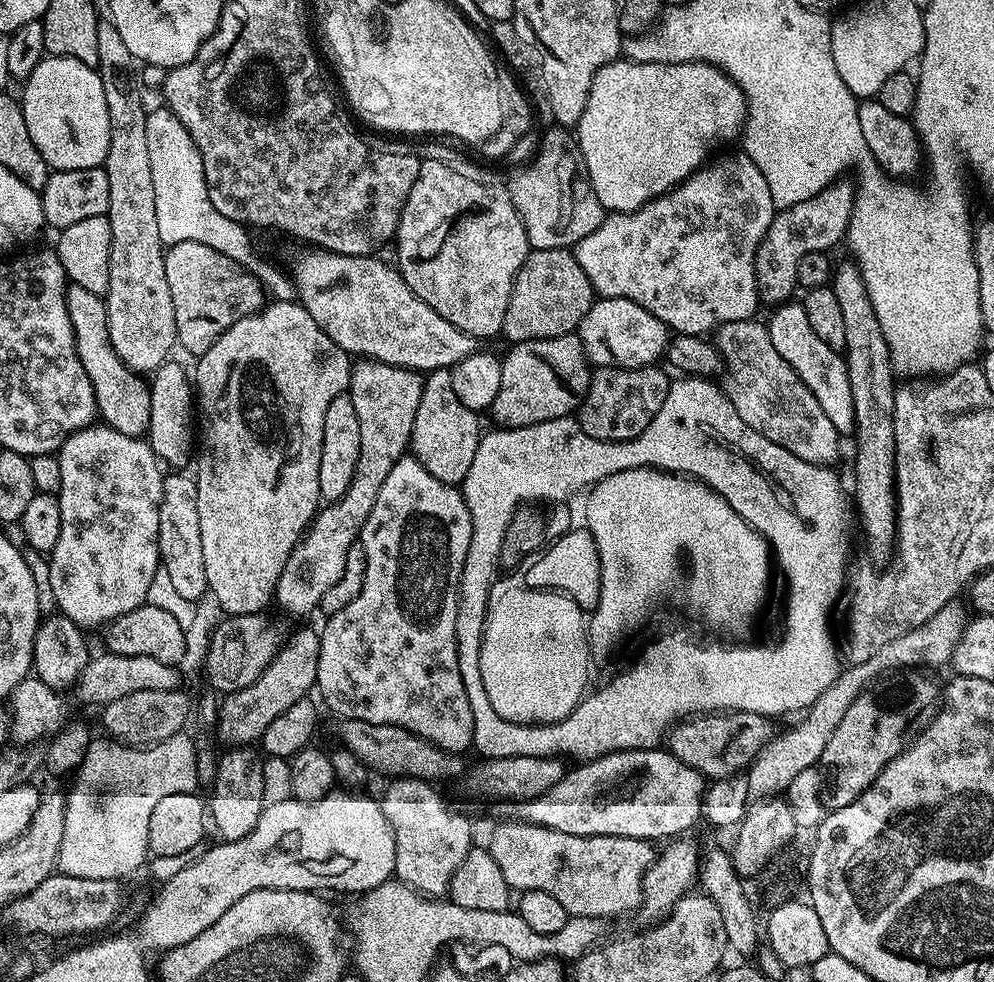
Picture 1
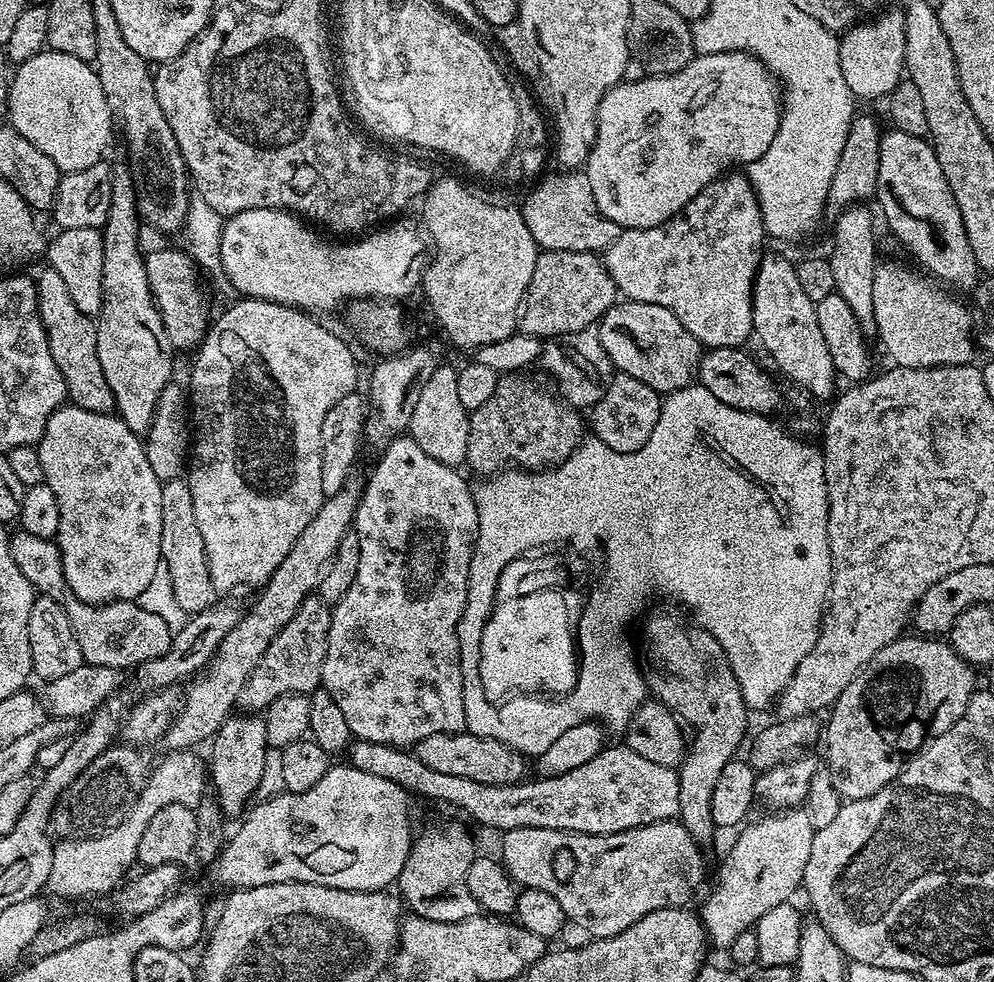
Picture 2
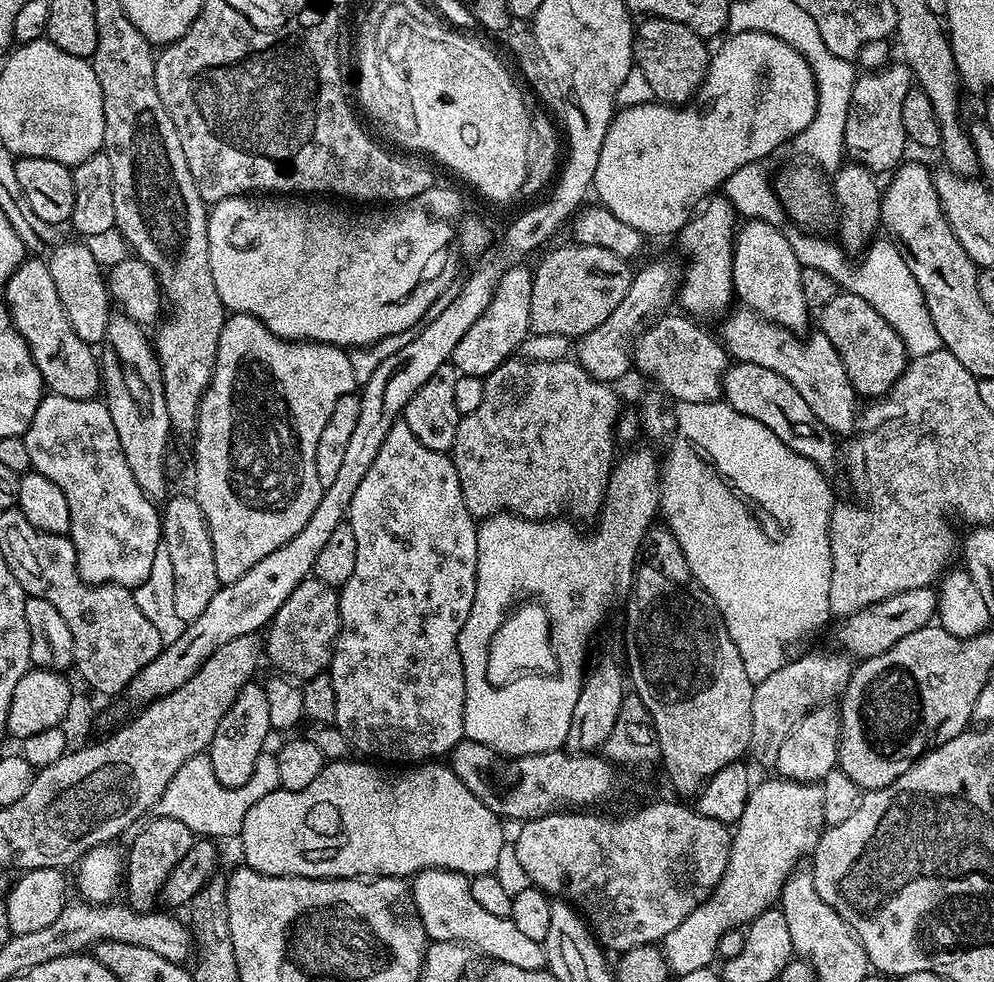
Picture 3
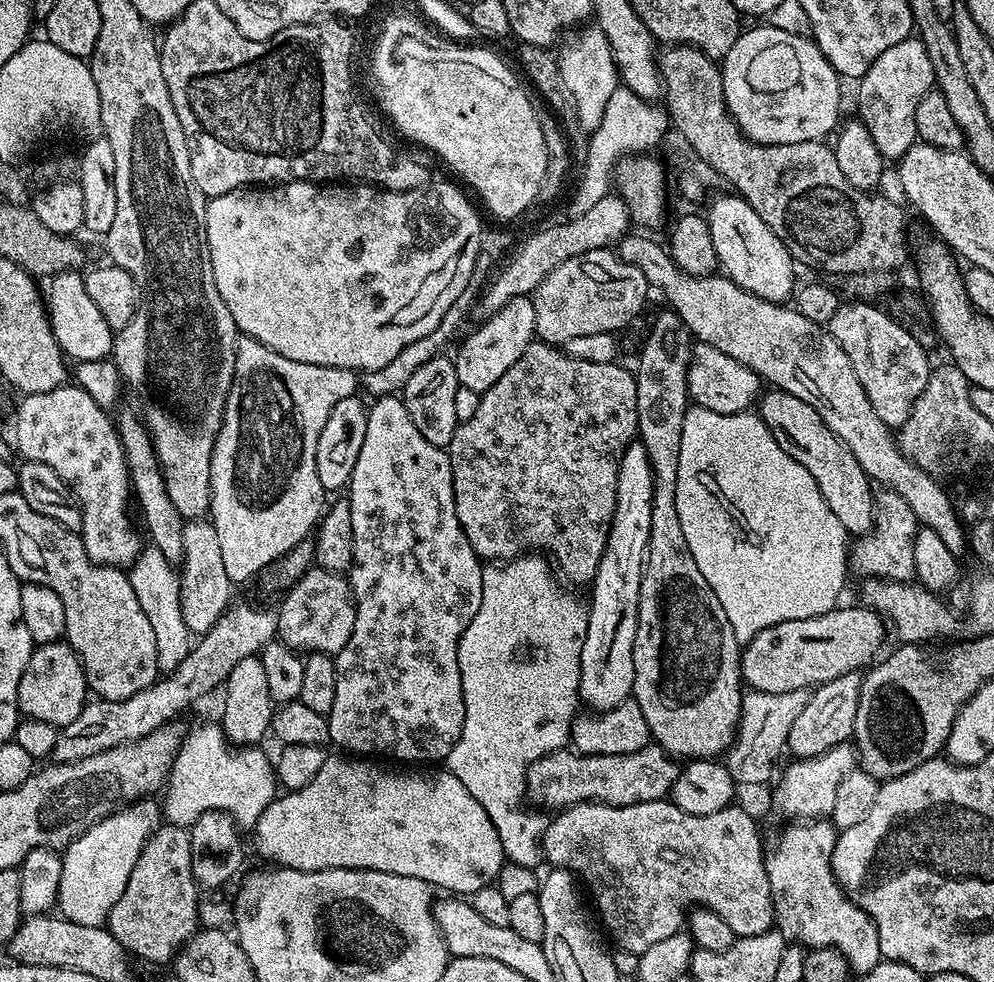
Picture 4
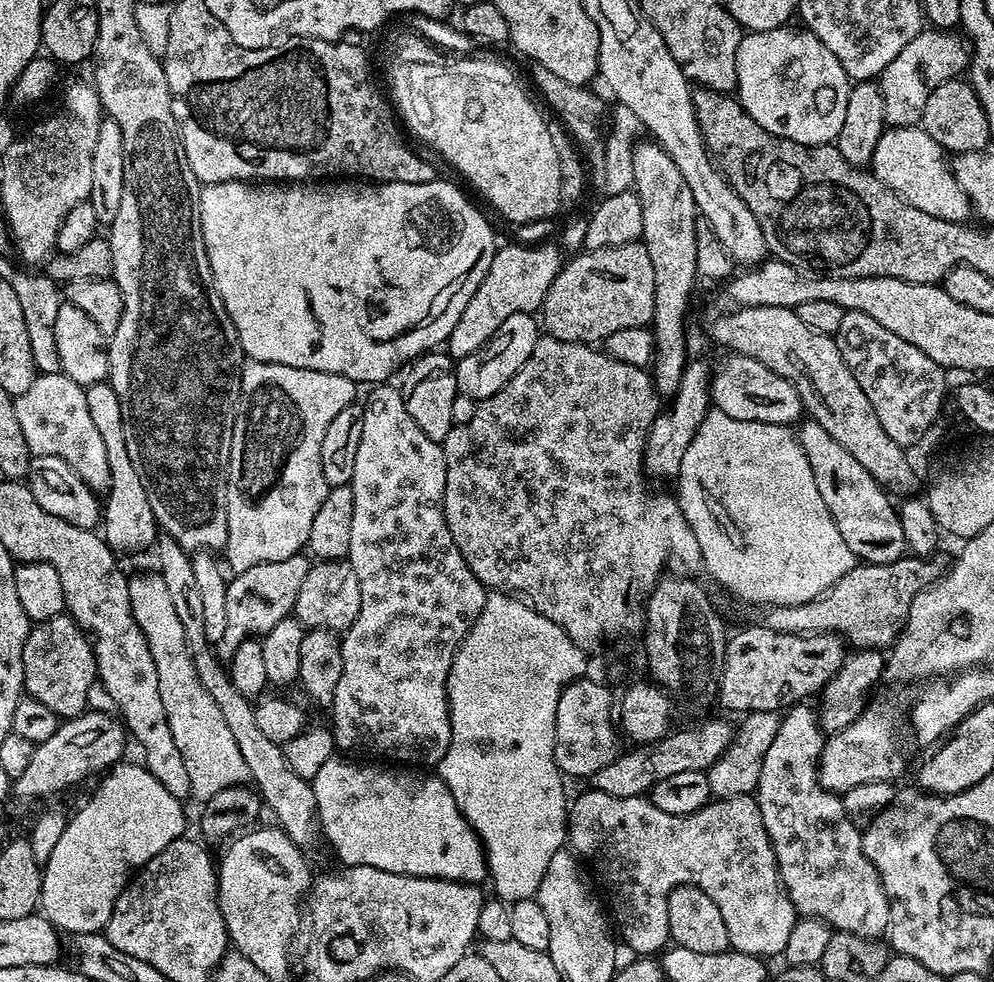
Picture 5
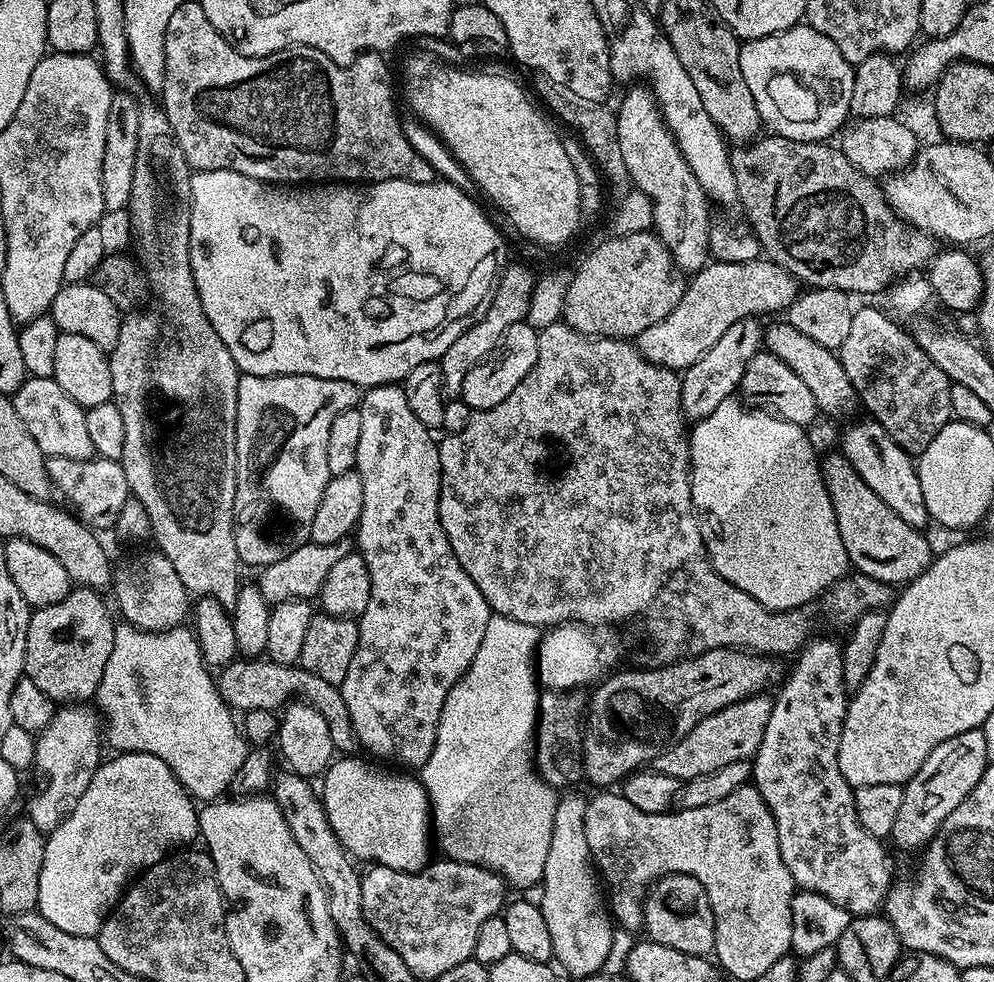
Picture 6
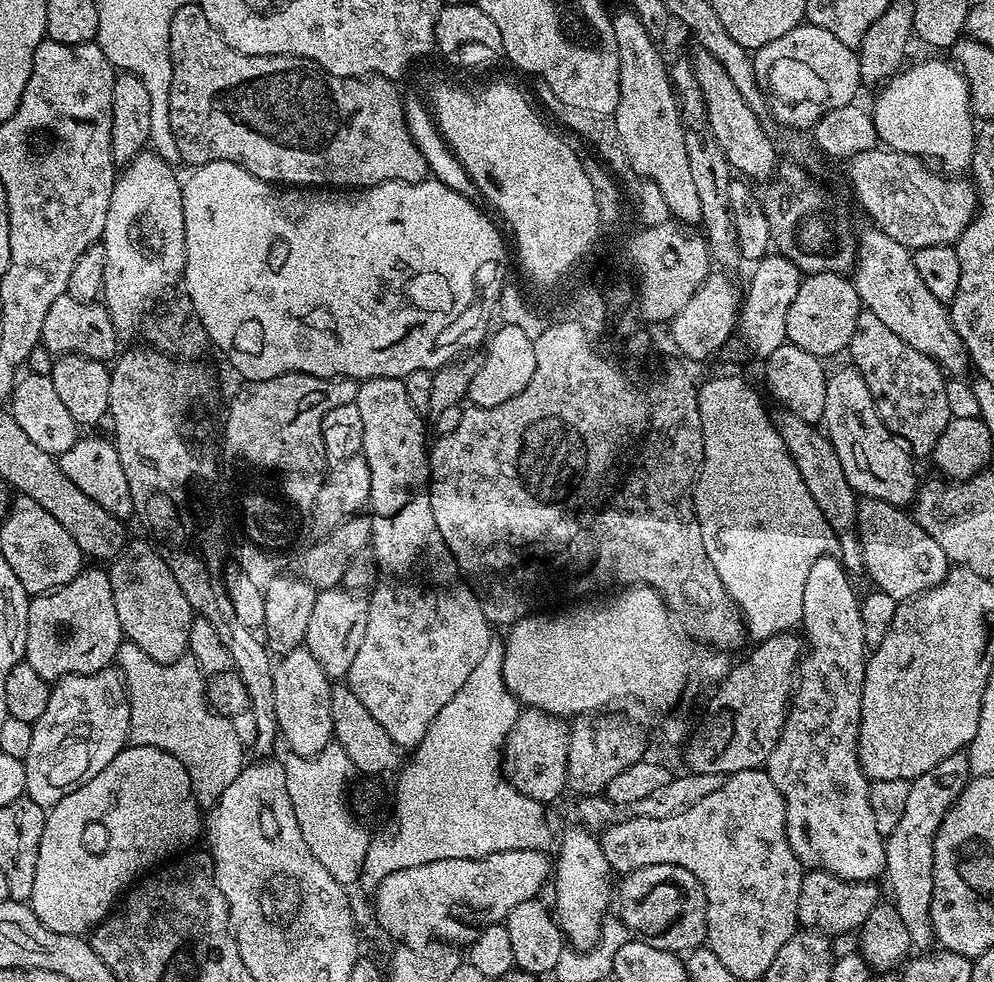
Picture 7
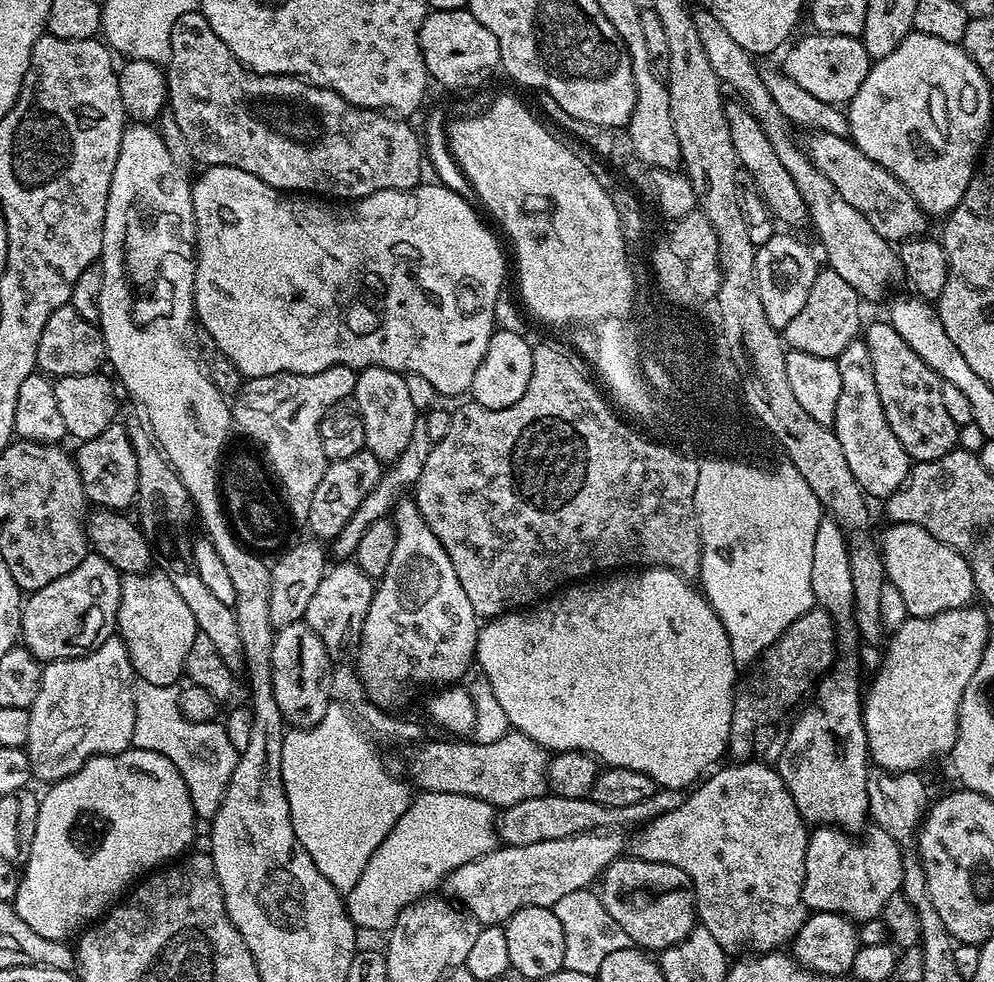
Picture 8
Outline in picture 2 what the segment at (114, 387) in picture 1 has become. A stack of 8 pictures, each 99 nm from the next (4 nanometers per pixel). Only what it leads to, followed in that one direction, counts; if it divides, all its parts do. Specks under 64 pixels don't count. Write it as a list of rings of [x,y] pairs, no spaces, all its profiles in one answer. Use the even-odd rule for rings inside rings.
[[[45,267],[43,271],[36,285],[36,294],[40,298],[40,317],[48,335],[51,353],[54,354],[54,362],[58,362],[58,370],[62,370],[62,378],[68,387],[68,400],[82,410],[112,412],[116,402],[106,382],[106,374],[102,374],[102,362],[98,362],[96,320],[78,310],[74,298],[70,298],[70,290],[66,290],[66,282],[62,282],[62,277],[53,268]]]

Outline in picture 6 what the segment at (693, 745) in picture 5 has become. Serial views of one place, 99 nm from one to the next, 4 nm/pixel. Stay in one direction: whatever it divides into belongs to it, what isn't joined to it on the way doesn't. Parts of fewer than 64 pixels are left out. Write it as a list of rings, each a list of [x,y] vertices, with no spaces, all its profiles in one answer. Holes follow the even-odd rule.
[[[768,694],[748,696],[702,718],[702,722],[698,722],[698,726],[694,726],[686,738],[658,754],[654,762],[655,771],[687,782],[699,776],[714,774],[714,770],[722,770],[722,766],[737,764],[739,760],[751,761],[758,746],[762,746],[762,734],[766,734],[766,722],[770,722],[772,701],[773,697]]]

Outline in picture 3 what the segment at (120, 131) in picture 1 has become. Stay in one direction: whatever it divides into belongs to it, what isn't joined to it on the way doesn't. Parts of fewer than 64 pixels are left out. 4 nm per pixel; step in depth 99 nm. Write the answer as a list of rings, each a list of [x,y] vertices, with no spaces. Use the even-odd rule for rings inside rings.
[[[113,314],[108,319],[103,343],[108,344],[104,356],[102,352],[102,396],[110,410],[110,418],[114,418],[114,430],[118,430],[118,440],[122,442],[122,452],[130,462],[130,470],[134,470],[134,478],[142,486],[142,490],[154,502],[160,502],[169,495],[168,472],[164,469],[164,459],[168,456],[168,435],[174,429],[170,422],[170,414],[166,410],[166,394],[162,382],[160,357],[156,354],[153,341],[137,320],[126,314]]]

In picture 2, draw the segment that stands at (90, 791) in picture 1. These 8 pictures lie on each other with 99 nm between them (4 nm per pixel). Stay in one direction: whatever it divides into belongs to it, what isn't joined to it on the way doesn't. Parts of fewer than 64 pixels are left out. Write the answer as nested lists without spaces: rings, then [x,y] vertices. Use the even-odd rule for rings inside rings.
[[[172,750],[160,765],[151,769],[138,802],[118,826],[114,826],[99,838],[64,838],[52,849],[52,865],[47,891],[68,900],[71,896],[100,896],[111,893],[129,875],[128,867],[137,863],[138,842],[142,830],[162,806],[181,804],[195,808],[206,795],[206,764],[192,750]]]

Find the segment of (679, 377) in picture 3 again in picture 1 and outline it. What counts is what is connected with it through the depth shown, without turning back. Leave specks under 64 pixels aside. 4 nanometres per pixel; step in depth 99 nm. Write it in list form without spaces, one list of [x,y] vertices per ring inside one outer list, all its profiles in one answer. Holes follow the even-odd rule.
[[[596,298],[593,299],[586,318],[582,318],[578,335],[584,347],[584,357],[589,365],[596,368],[647,368],[655,365],[656,360],[668,351],[670,330],[650,310],[642,310],[638,302],[630,302],[626,298]]]

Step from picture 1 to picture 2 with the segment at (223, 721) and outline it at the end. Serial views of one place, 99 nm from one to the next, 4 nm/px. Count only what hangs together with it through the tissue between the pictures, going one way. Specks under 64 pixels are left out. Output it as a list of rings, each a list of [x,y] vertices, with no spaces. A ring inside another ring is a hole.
[[[310,595],[303,600],[294,617],[279,631],[278,637],[270,642],[262,661],[251,672],[246,686],[236,699],[237,707],[248,714],[264,712],[274,700],[290,695],[307,695],[321,687],[322,664],[325,662],[326,646],[329,642],[329,628],[332,621],[331,607],[324,604],[317,595]]]

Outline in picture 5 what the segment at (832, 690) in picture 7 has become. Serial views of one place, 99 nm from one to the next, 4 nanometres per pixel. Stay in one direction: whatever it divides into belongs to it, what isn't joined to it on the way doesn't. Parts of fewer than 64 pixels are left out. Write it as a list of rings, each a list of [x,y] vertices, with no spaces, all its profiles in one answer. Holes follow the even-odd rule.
[[[797,702],[780,716],[778,734],[774,734],[774,742],[770,742],[766,758],[762,758],[762,770],[758,774],[754,795],[762,810],[762,822],[776,855],[780,883],[797,913],[804,918],[822,920],[837,932],[853,932],[865,936],[867,940],[874,940],[883,937],[888,931],[888,896],[884,893],[880,875],[866,858],[857,821],[849,817],[843,799],[820,784],[818,769],[826,733],[820,727],[817,709],[810,705],[808,702]]]

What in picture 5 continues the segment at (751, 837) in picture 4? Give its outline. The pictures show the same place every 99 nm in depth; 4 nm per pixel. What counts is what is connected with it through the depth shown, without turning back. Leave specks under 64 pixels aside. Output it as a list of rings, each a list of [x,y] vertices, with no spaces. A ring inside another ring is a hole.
[[[587,791],[577,800],[575,797],[571,801],[566,840],[571,851],[586,864],[588,860],[587,867],[592,867],[612,891],[610,916],[623,943],[632,946],[639,954],[659,953],[669,943],[666,922],[668,894],[678,886],[693,884],[710,894],[718,910],[722,910],[731,951],[761,958],[779,957],[783,953],[786,941],[790,939],[790,930],[794,930],[796,925],[798,913],[780,883],[776,855],[766,834],[762,810],[755,795],[735,796],[729,800],[716,798],[694,814],[675,816],[658,810],[658,806],[654,806],[651,799],[644,796],[614,798],[614,794]]]

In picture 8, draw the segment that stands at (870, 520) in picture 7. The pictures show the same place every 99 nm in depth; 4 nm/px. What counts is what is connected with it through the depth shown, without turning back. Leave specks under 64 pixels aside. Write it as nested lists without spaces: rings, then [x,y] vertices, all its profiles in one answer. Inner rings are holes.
[[[889,523],[887,527],[888,529],[878,536],[878,547],[884,558],[884,574],[887,583],[898,586],[898,590],[902,590],[902,598],[906,602],[909,616],[936,616],[940,612],[949,612],[955,608],[967,608],[973,603],[977,595],[976,583],[966,558],[962,558],[958,550],[938,542],[934,534],[922,530],[922,526],[917,524]]]

